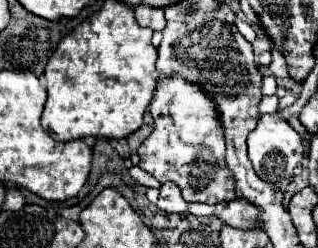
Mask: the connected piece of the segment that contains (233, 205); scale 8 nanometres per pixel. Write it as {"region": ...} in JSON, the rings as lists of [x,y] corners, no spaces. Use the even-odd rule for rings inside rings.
{"region":[[[230,200],[230,202],[220,202],[216,204],[214,212],[222,222],[234,226],[234,228],[258,228],[256,222],[256,208],[244,200]]]}

